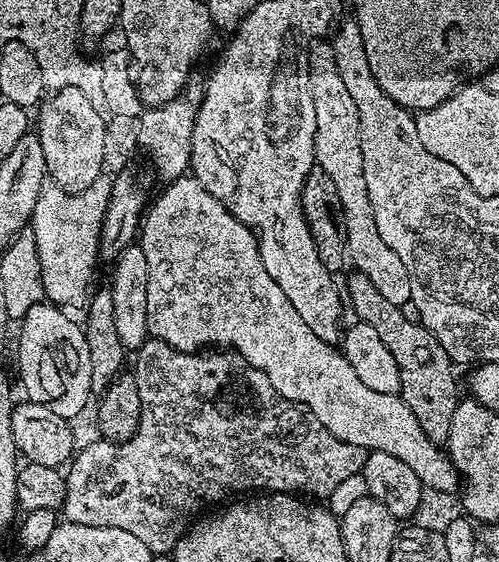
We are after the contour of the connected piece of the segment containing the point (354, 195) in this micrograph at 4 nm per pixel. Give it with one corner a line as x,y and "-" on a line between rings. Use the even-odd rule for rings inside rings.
315,42
308,47
305,53
305,67
307,70
307,86
311,90
313,98
313,110
315,111
315,162
329,178
333,178
333,187
337,190
337,198
341,198
341,210
343,211
343,233
347,235
347,254
354,271
365,274
373,286
389,302
402,305
411,300
411,283
409,282
409,270
385,241
377,230
377,222
373,218
373,206
369,206
369,190
365,190
365,174
363,173
363,159
361,158
361,138
359,137
359,115
357,105
349,95
345,82
341,82
341,74
337,74
337,62
333,58
333,50
330,43

